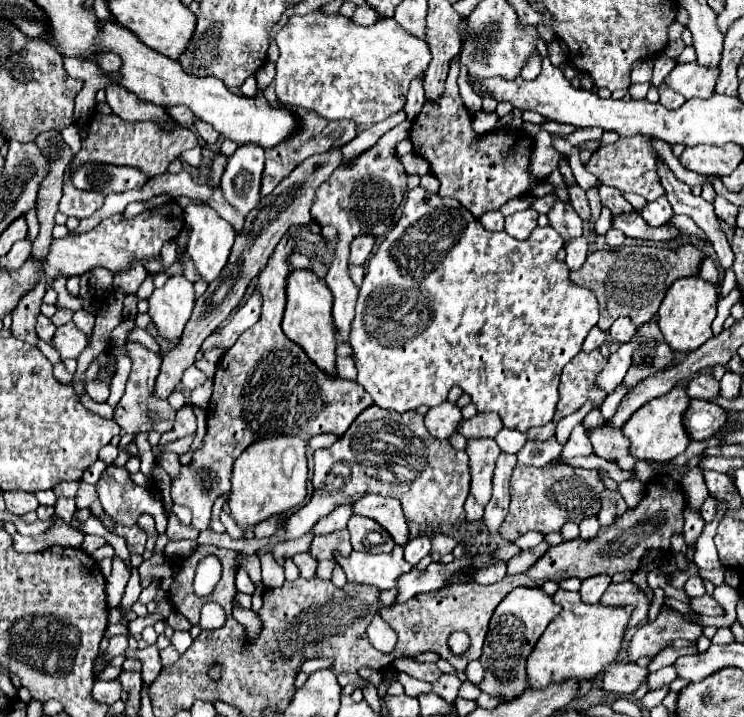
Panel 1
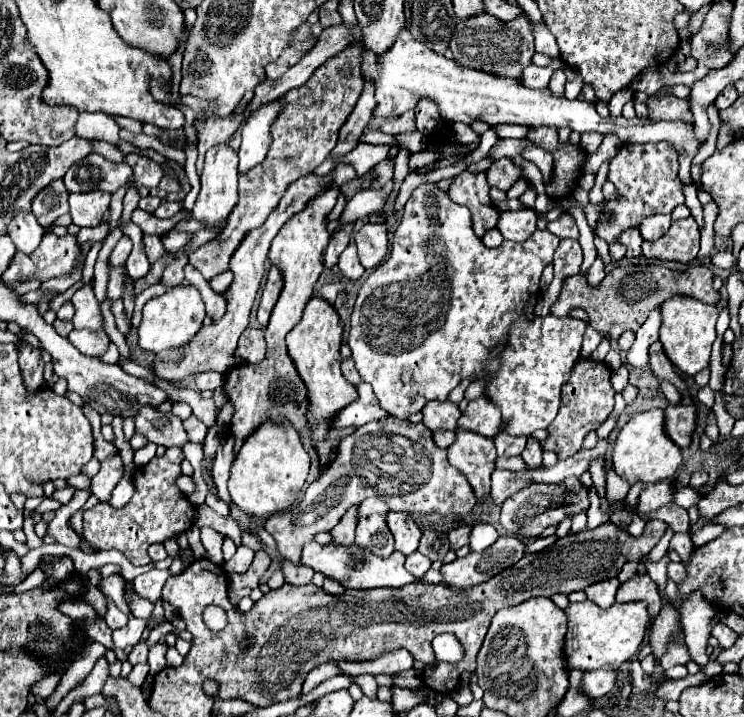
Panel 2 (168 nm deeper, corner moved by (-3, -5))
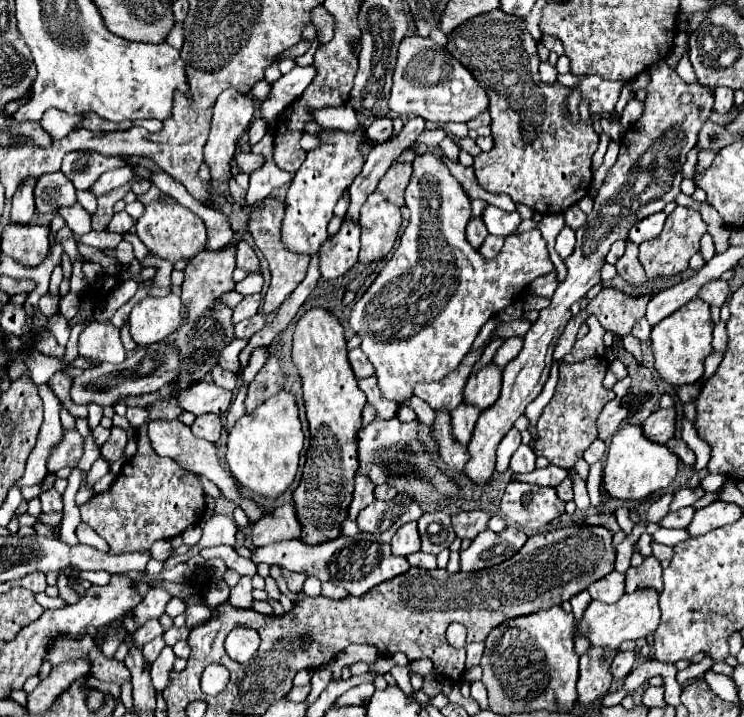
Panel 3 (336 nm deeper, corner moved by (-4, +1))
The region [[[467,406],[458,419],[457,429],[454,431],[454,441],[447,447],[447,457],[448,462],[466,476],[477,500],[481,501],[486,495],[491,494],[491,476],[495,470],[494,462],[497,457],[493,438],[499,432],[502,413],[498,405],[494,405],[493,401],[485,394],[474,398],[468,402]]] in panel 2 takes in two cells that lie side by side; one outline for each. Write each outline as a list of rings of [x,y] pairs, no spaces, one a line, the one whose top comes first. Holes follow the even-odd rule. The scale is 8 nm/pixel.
[[[485,394],[468,402],[458,419],[457,427],[480,433],[486,438],[495,438],[502,422],[502,413],[498,405],[494,405]]]
[[[457,427],[452,444],[447,447],[448,462],[459,469],[478,501],[491,494],[491,476],[495,470],[497,451],[493,438]]]

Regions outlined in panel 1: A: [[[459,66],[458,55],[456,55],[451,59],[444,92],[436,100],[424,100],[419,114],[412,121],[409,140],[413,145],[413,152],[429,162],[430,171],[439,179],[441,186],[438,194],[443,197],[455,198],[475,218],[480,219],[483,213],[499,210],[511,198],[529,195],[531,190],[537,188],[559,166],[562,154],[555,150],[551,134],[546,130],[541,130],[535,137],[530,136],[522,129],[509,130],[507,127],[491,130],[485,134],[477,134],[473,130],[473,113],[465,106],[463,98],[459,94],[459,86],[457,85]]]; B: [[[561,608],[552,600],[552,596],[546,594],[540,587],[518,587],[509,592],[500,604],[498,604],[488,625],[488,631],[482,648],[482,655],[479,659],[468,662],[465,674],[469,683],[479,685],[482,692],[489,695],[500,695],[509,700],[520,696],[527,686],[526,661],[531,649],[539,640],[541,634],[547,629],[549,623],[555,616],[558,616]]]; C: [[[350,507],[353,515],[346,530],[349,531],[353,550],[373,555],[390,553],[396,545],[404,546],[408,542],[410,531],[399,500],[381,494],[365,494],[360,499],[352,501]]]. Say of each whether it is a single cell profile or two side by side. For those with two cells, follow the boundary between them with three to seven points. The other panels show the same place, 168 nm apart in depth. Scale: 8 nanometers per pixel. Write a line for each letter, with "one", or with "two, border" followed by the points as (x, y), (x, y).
A: two, border (534, 137), (534, 147), (530, 153), (530, 169), (542, 180)
B: two, border (477, 659), (484, 669), (482, 680), (477, 684)
C: two, border (353, 515), (363, 515), (374, 519), (392, 537), (396, 544)

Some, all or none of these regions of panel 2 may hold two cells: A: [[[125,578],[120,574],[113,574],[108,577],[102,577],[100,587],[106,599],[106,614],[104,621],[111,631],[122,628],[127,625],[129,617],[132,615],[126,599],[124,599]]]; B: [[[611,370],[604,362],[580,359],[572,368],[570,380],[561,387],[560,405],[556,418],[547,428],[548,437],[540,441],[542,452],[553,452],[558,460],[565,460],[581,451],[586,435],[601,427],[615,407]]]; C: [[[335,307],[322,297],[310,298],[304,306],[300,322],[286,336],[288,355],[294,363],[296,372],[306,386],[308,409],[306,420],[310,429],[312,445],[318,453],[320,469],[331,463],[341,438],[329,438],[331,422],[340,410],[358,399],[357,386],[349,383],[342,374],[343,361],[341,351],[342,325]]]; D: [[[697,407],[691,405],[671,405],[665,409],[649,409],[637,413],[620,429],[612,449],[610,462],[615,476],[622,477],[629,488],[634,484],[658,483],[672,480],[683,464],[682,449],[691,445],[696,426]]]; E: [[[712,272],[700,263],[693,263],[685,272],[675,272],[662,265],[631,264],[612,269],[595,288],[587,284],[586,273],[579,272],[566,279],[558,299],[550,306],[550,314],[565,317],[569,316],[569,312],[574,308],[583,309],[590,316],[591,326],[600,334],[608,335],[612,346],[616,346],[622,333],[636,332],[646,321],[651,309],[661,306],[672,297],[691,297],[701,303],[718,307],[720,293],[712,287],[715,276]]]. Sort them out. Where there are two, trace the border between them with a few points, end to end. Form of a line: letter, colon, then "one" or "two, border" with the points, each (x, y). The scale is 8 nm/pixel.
A: two, border (104, 594), (116, 605), (128, 617)
B: one
C: one
D: two, border (663, 410), (663, 429), (665, 434), (680, 450)
E: one

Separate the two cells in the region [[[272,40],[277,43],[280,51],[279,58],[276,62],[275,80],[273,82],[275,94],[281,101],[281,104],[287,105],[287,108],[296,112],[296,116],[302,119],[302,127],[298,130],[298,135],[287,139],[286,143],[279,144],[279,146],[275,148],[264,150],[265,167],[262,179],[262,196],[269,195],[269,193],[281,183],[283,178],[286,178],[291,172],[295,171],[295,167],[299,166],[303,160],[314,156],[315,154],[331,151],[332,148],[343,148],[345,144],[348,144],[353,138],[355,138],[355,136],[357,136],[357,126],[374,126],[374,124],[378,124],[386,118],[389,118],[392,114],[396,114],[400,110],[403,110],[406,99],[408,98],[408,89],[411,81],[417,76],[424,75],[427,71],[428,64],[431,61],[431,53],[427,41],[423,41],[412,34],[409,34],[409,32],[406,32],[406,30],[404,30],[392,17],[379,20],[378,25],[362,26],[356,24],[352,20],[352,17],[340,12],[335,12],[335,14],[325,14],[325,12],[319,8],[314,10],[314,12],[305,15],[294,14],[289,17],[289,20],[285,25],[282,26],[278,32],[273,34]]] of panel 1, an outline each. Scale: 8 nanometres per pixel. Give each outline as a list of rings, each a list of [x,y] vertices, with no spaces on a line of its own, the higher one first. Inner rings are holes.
[[[321,8],[314,10],[305,15],[297,15],[289,17],[289,20],[281,27],[278,32],[273,34],[272,40],[277,43],[280,51],[279,58],[276,62],[275,80],[273,82],[274,91],[281,104],[290,104],[300,107],[306,111],[316,112],[316,115],[323,116],[323,119],[329,120],[352,120],[356,126],[371,127],[374,124],[389,118],[392,114],[396,114],[404,109],[406,99],[408,98],[408,89],[411,81],[417,76],[424,75],[427,71],[429,62],[431,61],[431,53],[427,45],[427,41],[416,38],[409,32],[406,32],[394,18],[384,18],[379,20],[378,25],[362,26],[356,24],[352,17],[344,15],[340,12],[335,14],[325,14]]]
[[[286,104],[287,108],[296,112],[296,116],[302,119],[302,127],[298,130],[298,135],[287,139],[286,143],[279,144],[278,147],[264,150],[265,167],[262,179],[262,196],[267,196],[273,189],[295,171],[295,167],[299,166],[303,160],[331,151],[332,148],[343,148],[357,136],[357,126],[352,120],[329,120],[323,119],[323,116],[316,115],[316,112],[306,111],[303,108]]]

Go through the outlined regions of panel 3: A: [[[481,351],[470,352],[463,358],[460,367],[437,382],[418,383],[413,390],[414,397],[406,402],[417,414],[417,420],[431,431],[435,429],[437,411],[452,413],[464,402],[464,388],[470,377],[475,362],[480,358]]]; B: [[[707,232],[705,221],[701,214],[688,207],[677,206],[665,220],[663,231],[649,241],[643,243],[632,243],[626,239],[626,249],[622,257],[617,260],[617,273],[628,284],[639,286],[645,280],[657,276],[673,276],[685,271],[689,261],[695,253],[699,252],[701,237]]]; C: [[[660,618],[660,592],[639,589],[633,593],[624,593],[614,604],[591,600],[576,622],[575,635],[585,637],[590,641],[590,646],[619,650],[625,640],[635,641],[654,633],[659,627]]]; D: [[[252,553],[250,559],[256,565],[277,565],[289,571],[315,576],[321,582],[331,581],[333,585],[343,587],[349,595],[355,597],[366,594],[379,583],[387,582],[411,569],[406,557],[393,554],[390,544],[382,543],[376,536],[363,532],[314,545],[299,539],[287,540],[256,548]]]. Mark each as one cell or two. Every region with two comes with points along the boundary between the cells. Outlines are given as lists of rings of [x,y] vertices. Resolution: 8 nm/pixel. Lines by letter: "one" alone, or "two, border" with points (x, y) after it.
A: two, border (414, 396), (418, 396), (436, 411)
B: two, border (639, 244), (638, 261), (646, 278)
C: one
D: one

